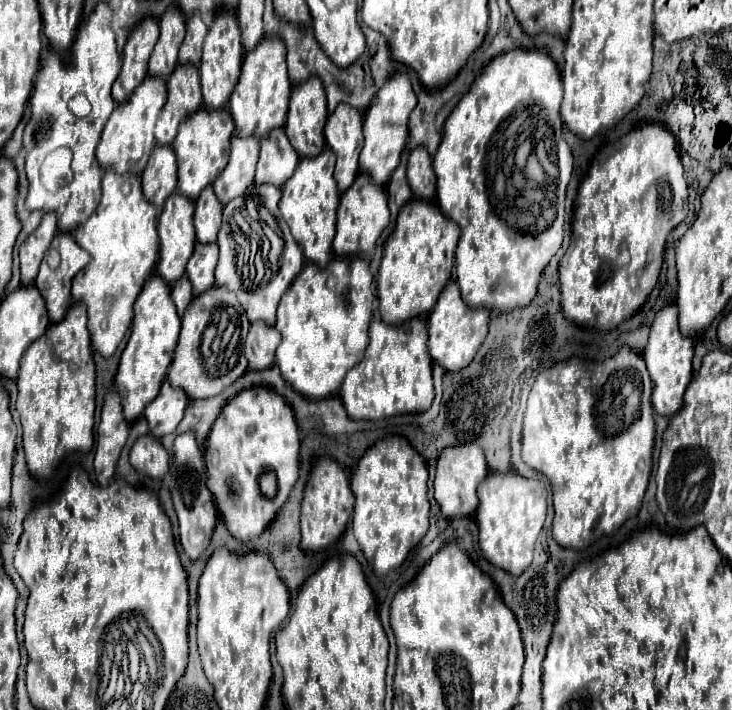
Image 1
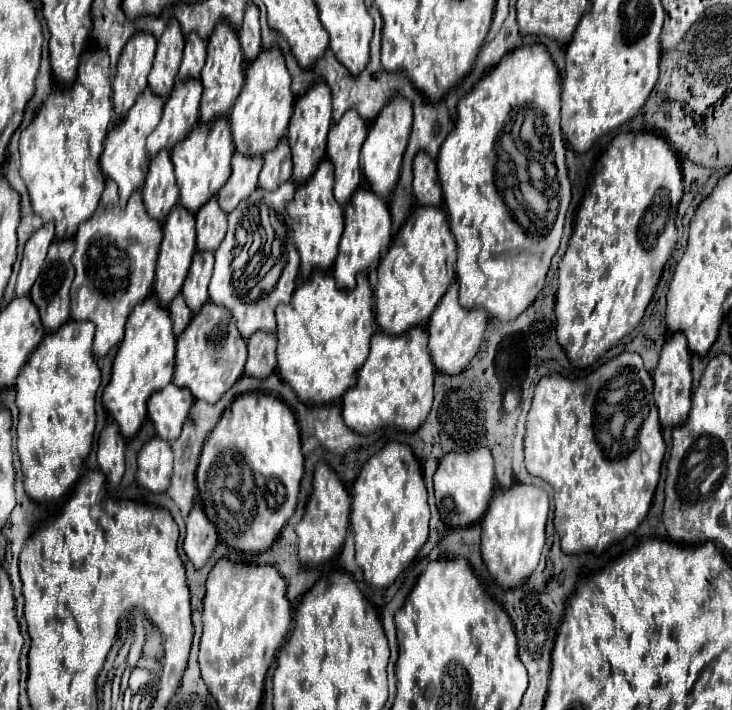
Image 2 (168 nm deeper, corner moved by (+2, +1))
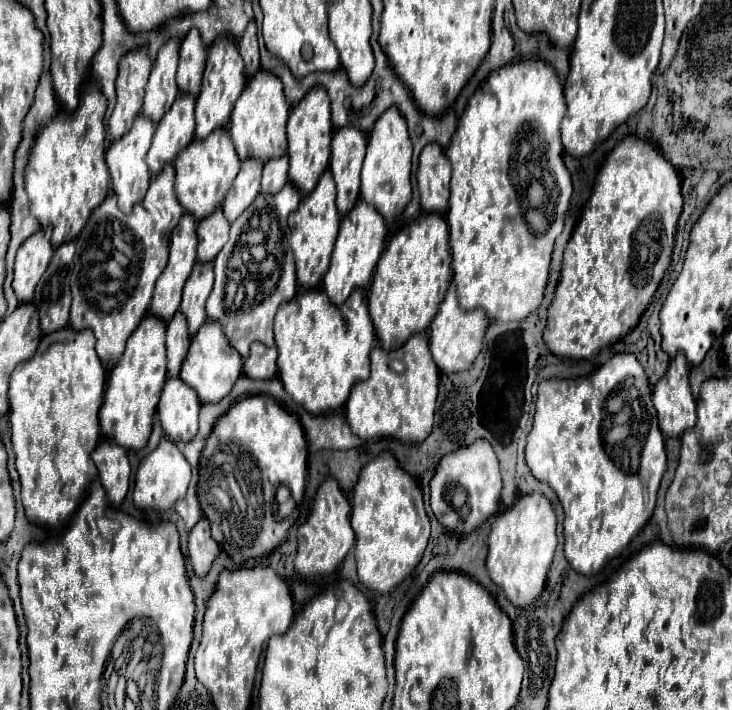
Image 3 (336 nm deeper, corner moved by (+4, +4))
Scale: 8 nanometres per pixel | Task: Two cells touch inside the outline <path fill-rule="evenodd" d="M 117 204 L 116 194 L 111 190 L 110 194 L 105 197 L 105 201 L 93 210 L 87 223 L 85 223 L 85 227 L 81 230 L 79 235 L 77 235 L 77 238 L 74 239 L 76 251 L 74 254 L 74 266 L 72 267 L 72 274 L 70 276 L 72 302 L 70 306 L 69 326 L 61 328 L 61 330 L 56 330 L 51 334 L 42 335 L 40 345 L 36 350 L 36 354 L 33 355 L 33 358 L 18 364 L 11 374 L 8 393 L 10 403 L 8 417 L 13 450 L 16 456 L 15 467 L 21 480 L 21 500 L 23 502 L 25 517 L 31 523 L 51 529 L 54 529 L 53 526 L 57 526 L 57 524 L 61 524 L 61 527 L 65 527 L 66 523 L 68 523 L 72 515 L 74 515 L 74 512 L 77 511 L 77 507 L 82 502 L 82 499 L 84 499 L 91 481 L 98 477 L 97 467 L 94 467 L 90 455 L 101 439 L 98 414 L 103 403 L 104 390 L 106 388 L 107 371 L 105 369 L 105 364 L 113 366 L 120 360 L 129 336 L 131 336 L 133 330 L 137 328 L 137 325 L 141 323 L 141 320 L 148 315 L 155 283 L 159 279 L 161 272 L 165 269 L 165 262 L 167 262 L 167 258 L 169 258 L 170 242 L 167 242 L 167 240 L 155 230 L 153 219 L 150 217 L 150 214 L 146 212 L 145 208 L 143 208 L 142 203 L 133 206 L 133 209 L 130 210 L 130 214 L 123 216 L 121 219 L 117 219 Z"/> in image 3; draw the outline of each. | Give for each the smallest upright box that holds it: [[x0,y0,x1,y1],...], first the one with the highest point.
[[69,190,170,366],[8,328,107,529]]

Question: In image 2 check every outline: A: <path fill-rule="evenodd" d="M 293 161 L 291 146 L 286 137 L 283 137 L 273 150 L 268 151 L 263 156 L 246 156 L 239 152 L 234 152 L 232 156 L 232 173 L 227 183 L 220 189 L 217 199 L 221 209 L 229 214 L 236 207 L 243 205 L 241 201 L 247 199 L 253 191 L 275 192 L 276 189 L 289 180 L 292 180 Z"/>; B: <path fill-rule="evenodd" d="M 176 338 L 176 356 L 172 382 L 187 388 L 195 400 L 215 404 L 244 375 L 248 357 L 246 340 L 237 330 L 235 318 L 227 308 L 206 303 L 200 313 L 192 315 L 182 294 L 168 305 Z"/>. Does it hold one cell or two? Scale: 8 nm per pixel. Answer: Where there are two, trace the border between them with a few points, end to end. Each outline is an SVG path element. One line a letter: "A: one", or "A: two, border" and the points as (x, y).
A: two, border (262, 156), (263, 162), (257, 178), (259, 190)
B: two, border (193, 315), (181, 334), (176, 338)

